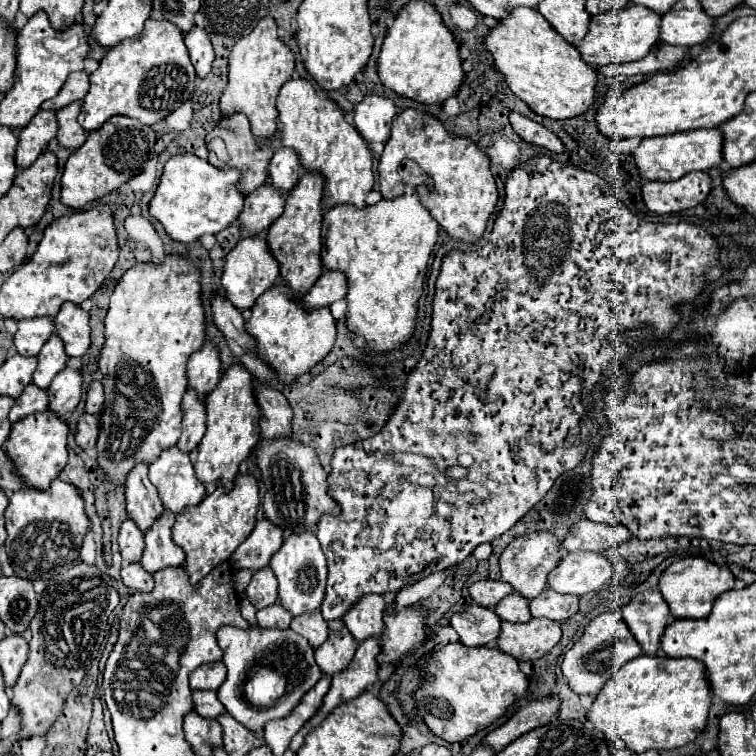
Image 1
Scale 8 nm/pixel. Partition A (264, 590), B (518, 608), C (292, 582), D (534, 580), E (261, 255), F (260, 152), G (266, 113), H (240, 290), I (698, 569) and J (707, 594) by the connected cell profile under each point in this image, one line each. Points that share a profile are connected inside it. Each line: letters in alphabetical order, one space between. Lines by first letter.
A
B
C
D
E H
F
G
I J

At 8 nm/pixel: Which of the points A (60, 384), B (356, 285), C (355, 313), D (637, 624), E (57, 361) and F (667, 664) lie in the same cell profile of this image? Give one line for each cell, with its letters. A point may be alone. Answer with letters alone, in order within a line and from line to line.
A
B C
D
E
F

